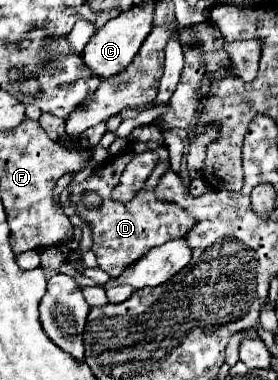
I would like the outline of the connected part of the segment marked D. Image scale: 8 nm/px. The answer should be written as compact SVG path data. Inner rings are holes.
M133 144L129 148L135 148L139 152L121 152L119 156L113 156L113 158L107 158L105 164L103 164L103 170L101 172L95 172L93 176L89 176L79 188L71 190L73 192L73 206L77 208L77 214L87 220L89 224L93 224L93 254L97 256L97 264L101 270L105 270L111 278L117 278L117 274L121 274L121 270L125 266L129 266L129 262L135 262L137 258L141 258L141 254L145 254L145 250L153 248L153 246L161 246L165 244L167 240L173 240L173 238L179 238L179 236L185 236L187 230L195 224L195 220L185 214L179 206L175 204L167 204L167 202L161 202L155 198L153 194L153 188L157 186L159 182L159 176L165 172L167 168L167 162L169 162L169 150L165 146L159 146L159 144ZM141 148L153 148L153 152L159 154L159 162L157 162L157 168L155 168L155 176L149 176L147 182L143 184L143 188L137 192L137 196L127 202L127 204L121 204L121 202L113 202L111 200L111 184L117 184L123 168L129 164L129 160L135 156L135 154L141 154L141 152L147 152L147 150L141 150ZM85 194L99 194L101 198L101 204L97 208L85 208L83 204L83 198Z

